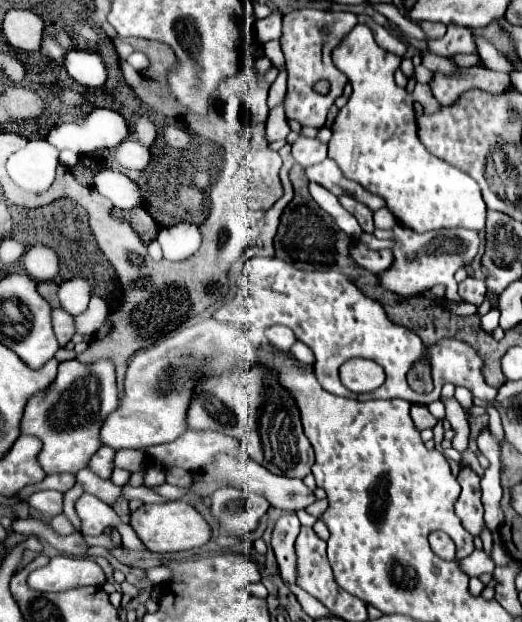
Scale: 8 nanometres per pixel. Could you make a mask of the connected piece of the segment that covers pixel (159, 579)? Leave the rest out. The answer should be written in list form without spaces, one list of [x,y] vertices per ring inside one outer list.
[[[161,565],[161,567],[149,567],[147,571],[147,579],[153,583],[153,585],[159,585],[159,583],[165,583],[165,579],[171,577],[171,571],[166,566]]]

